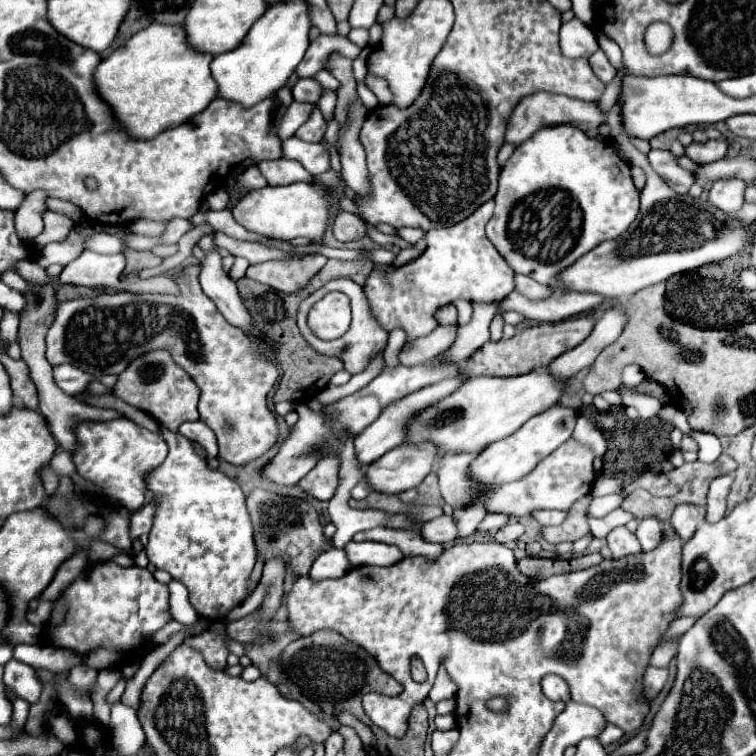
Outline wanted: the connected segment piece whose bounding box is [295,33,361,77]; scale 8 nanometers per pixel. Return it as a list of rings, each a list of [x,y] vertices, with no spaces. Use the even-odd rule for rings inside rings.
[[[335,33],[335,35],[319,35],[311,41],[309,49],[305,51],[303,61],[297,65],[295,73],[299,77],[313,77],[317,71],[327,67],[327,59],[331,53],[341,53],[349,59],[355,59],[359,55],[359,47],[351,43],[347,37]]]

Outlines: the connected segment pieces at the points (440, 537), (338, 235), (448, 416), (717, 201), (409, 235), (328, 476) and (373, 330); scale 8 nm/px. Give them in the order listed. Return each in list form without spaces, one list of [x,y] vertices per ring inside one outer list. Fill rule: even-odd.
[[[441,515],[437,519],[431,519],[421,527],[419,533],[429,543],[451,543],[455,539],[453,519],[449,515]]]
[[[339,211],[333,221],[333,235],[339,241],[355,241],[367,237],[369,233],[367,233],[367,223],[359,215]]]
[[[531,371],[519,377],[473,377],[465,381],[455,393],[439,399],[409,421],[405,443],[433,443],[439,455],[475,453],[483,451],[489,443],[513,435],[527,419],[549,409],[557,403],[565,381],[557,383],[547,371]]]
[[[719,179],[713,183],[709,191],[709,203],[713,207],[719,207],[723,213],[733,213],[739,211],[743,201],[743,191],[745,191],[745,181],[741,179]]]
[[[401,227],[401,229],[397,229],[397,237],[415,245],[417,241],[421,241],[425,237],[425,231],[417,229],[417,227]]]
[[[325,459],[325,463],[317,463],[309,475],[305,475],[297,485],[303,489],[307,495],[319,499],[319,501],[329,501],[337,489],[337,471],[339,471],[339,459]]]
[[[331,279],[329,283],[325,283],[325,287],[319,289],[319,299],[323,299],[323,297],[325,297],[327,293],[331,293],[331,291],[341,291],[341,293],[349,295],[349,299],[351,299],[353,321],[351,321],[349,331],[347,331],[343,337],[335,339],[335,341],[317,339],[317,337],[309,331],[309,327],[307,327],[307,311],[309,311],[311,307],[303,307],[303,309],[297,313],[297,327],[299,327],[301,335],[307,339],[307,343],[309,343],[317,353],[327,355],[327,357],[337,357],[337,359],[341,359],[341,361],[343,361],[343,369],[349,371],[351,375],[357,375],[357,373],[361,373],[361,371],[367,369],[369,361],[371,361],[377,353],[383,353],[383,349],[387,347],[387,333],[385,333],[385,331],[377,325],[377,321],[371,317],[371,311],[369,311],[369,307],[367,307],[367,299],[365,299],[361,287],[359,287],[355,281],[351,281],[351,279]]]

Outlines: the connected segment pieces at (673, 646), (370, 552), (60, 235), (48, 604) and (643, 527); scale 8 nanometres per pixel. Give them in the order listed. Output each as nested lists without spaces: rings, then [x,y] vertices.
[[[673,641],[673,643],[663,643],[663,645],[659,645],[659,647],[653,651],[653,655],[651,655],[651,665],[655,665],[655,667],[667,667],[669,661],[675,657],[675,653],[677,653],[677,641]]]
[[[349,541],[343,547],[351,567],[359,567],[359,565],[393,565],[397,561],[403,559],[403,553],[387,543],[373,543],[373,541],[365,541],[365,543],[355,543]]]
[[[45,211],[43,223],[45,223],[45,229],[41,235],[37,235],[31,241],[23,241],[25,245],[31,245],[35,251],[43,249],[51,241],[63,241],[69,235],[69,231],[75,227],[75,223],[67,215],[61,215],[55,211]]]
[[[41,601],[36,610],[27,611],[27,620],[37,626],[42,626],[49,620],[51,609],[53,608],[53,601]]]
[[[643,519],[635,531],[643,551],[653,551],[659,543],[661,543],[661,537],[663,537],[663,531],[661,531],[661,523],[657,519]]]

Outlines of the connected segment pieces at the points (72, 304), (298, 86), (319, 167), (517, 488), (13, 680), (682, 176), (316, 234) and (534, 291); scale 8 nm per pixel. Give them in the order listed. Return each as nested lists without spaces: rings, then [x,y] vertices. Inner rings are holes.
[[[185,267],[185,271],[179,273],[177,285],[181,289],[181,295],[123,291],[115,295],[101,295],[95,299],[75,299],[61,303],[57,307],[55,321],[47,331],[47,361],[53,367],[69,363],[97,377],[105,373],[119,375],[137,355],[143,355],[145,351],[153,351],[157,347],[167,347],[173,359],[199,385],[199,419],[217,435],[219,457],[235,465],[247,463],[263,455],[277,441],[277,421],[275,415],[267,409],[267,393],[279,379],[279,369],[271,353],[253,343],[239,327],[225,321],[215,303],[201,291],[197,267]]]
[[[299,79],[291,89],[293,99],[299,103],[317,103],[321,95],[321,85],[313,79]]]
[[[295,135],[281,141],[283,157],[299,161],[311,175],[321,175],[329,169],[329,155],[319,143],[305,143]]]
[[[569,439],[569,443],[563,443],[551,455],[547,455],[529,475],[493,491],[493,495],[487,499],[485,505],[487,511],[507,513],[513,517],[527,515],[533,509],[563,511],[563,503],[575,503],[581,497],[581,487],[591,487],[593,481],[595,481],[593,453],[575,439]]]
[[[11,659],[5,665],[5,685],[21,699],[27,703],[34,704],[39,699],[42,691],[42,685],[37,677],[37,671],[17,659]]]
[[[651,149],[647,155],[653,171],[669,185],[677,191],[677,183],[679,183],[679,195],[685,195],[689,191],[689,187],[695,183],[695,177],[691,171],[681,169],[675,163],[675,157],[671,155],[671,151],[659,151],[659,149]]]
[[[293,183],[285,187],[267,185],[245,193],[231,211],[239,225],[267,239],[291,241],[297,237],[307,237],[311,241],[321,241],[329,223],[329,195],[319,183]]]
[[[515,275],[515,291],[521,293],[523,297],[531,299],[531,301],[551,297],[551,287],[549,285],[539,285],[537,281],[533,281],[527,275]]]

